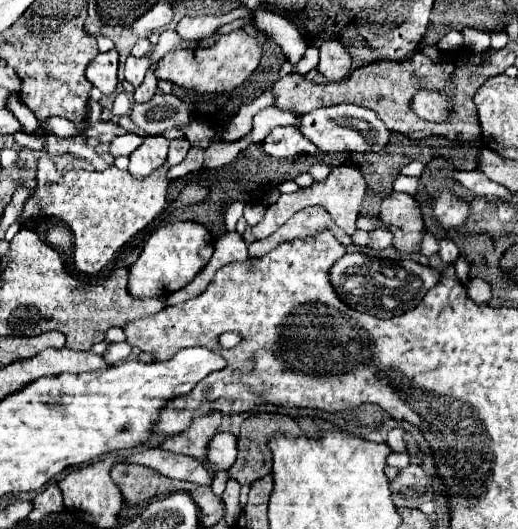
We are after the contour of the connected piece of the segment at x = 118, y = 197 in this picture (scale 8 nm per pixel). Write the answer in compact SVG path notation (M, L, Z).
M43 154L37 164L37 190L35 190L33 198L27 200L27 206L23 206L23 214L19 216L19 220L21 218L39 218L39 210L43 216L55 216L55 218L63 220L71 228L73 238L75 238L73 240L73 244L75 244L73 260L75 260L77 270L84 274L97 274L133 234L137 234L141 228L145 228L163 210L163 206L167 202L169 170L171 170L171 166L165 162L165 164L157 166L143 180L139 180L139 178L131 176L129 172L119 170L115 166L107 168L105 172L95 172L95 170L93 172L89 172L89 170L57 172L51 156Z

